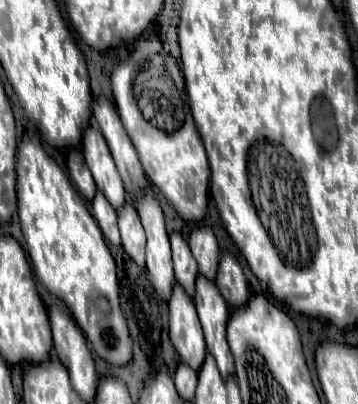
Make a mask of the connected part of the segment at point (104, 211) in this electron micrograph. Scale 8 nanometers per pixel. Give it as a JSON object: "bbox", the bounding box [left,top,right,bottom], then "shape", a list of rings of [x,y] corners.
{"bbox":[92,191,120,245],"shape":[[[96,191],[96,197],[92,201],[92,215],[96,223],[100,225],[104,237],[112,245],[120,245],[120,231],[118,231],[118,215],[114,207],[110,207],[108,199],[102,195],[102,191]]]}

